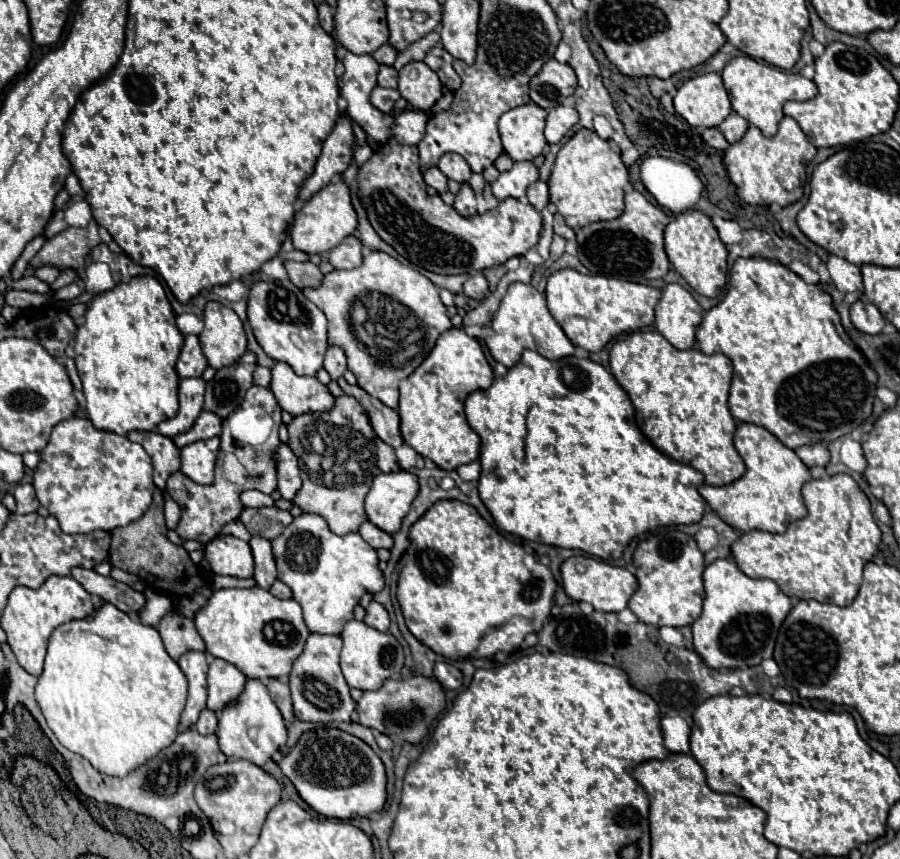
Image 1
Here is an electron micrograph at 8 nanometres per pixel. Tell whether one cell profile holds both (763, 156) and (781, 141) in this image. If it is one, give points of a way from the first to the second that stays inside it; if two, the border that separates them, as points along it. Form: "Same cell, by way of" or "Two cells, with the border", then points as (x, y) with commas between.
Same cell, by way of (763, 163)

